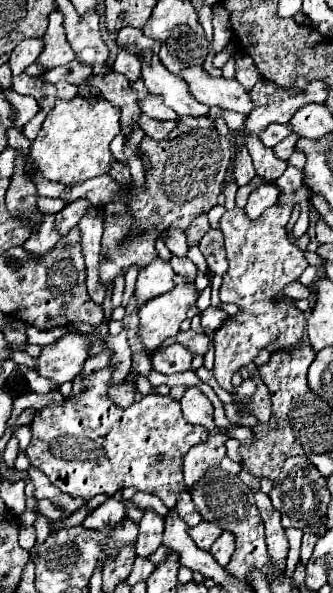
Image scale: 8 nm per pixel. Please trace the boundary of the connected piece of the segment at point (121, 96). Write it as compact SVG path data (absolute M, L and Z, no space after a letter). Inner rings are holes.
M104 73L104 75L90 75L88 83L96 87L106 101L110 101L116 107L122 107L122 131L124 131L124 141L128 141L132 129L136 127L142 111L138 105L138 95L130 87L130 81L120 75L120 73Z

